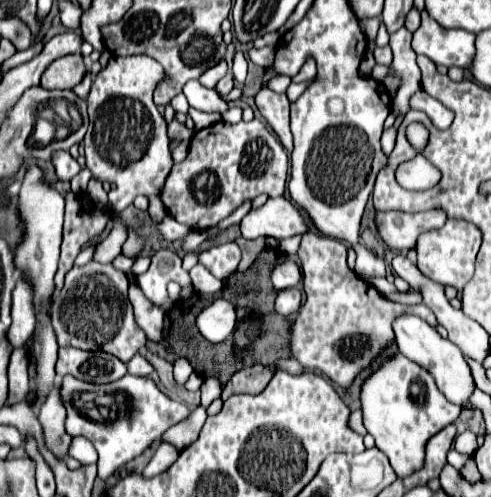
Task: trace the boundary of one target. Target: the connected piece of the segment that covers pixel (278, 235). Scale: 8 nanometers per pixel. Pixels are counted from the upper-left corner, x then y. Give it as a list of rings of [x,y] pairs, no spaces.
[[[284,197],[268,199],[262,207],[250,209],[250,213],[240,221],[240,233],[244,239],[284,239],[292,235],[304,235],[306,231],[308,227],[304,215]]]

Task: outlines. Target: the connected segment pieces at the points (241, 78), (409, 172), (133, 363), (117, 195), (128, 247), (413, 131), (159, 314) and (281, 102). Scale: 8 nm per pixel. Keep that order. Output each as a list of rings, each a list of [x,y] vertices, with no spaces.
[[[241,50],[237,51],[234,55],[232,70],[235,80],[240,83],[244,83],[247,77],[248,63]]]
[[[422,155],[412,161],[406,161],[396,171],[398,183],[406,185],[406,189],[428,189],[440,181],[440,171],[432,167]]]
[[[134,355],[130,361],[128,361],[128,373],[130,375],[142,375],[142,377],[146,377],[146,375],[150,375],[154,371],[154,367],[142,357],[142,355]]]
[[[148,55],[110,57],[108,65],[96,75],[86,99],[90,127],[84,137],[86,167],[96,179],[116,185],[116,189],[110,189],[110,207],[120,213],[136,195],[146,195],[150,201],[148,213],[156,221],[166,215],[160,191],[174,165],[166,119],[152,101],[154,87],[162,79],[164,69]]]
[[[132,229],[130,231],[130,237],[128,237],[128,241],[124,243],[124,255],[128,255],[128,257],[134,257],[138,251],[142,249],[142,239],[140,239],[140,235]]]
[[[410,125],[408,127],[408,139],[410,139],[410,143],[414,145],[414,147],[422,147],[424,143],[426,143],[426,139],[428,139],[428,135],[426,135],[428,131],[426,131],[426,127],[422,127],[422,125]]]
[[[134,283],[128,289],[128,299],[134,305],[136,323],[146,333],[146,337],[152,341],[162,341],[162,337],[164,337],[164,309],[150,303],[144,297],[144,293],[140,291],[140,287]]]
[[[260,89],[256,95],[256,107],[268,125],[278,135],[284,149],[292,151],[292,133],[290,133],[290,101],[286,95],[278,95],[270,89]]]

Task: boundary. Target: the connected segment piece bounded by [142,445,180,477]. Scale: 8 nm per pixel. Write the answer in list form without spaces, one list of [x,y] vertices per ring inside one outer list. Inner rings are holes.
[[[160,445],[154,453],[154,457],[150,459],[150,463],[144,467],[144,477],[154,477],[154,475],[160,475],[162,471],[166,471],[178,457],[178,449],[172,447],[172,445]]]

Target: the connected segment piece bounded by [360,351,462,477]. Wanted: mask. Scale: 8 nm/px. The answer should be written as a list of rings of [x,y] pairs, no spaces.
[[[394,351],[364,379],[360,403],[366,431],[376,439],[376,447],[390,459],[398,477],[408,477],[424,465],[426,441],[448,423],[454,423],[462,411],[438,391],[432,375],[424,371],[424,367],[412,363],[400,351]]]

